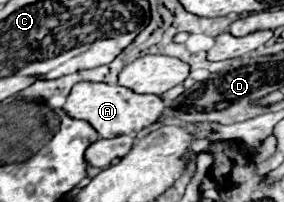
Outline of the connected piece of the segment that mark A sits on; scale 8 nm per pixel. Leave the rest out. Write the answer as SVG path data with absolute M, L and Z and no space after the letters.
M76 84L66 98L64 110L72 118L86 120L102 138L116 138L122 134L134 136L136 132L158 122L164 114L164 102L156 94L138 94L120 84Z

